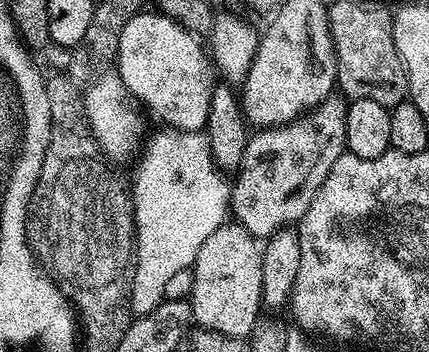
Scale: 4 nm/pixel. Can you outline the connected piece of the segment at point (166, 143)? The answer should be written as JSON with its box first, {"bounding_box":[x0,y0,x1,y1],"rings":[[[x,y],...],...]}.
{"bounding_box":[130,127,232,315],"rings":[[[171,127],[163,131],[165,133],[155,135],[143,152],[143,156],[148,158],[148,173],[136,173],[134,177],[136,272],[132,278],[130,309],[136,315],[149,313],[160,306],[161,301],[165,300],[166,283],[170,283],[170,279],[178,271],[191,269],[195,265],[202,243],[206,243],[206,239],[210,239],[210,235],[214,235],[214,231],[225,224],[230,213],[232,191],[229,182],[224,182],[225,176],[212,160],[207,136],[200,131],[192,133],[192,177],[188,177],[188,133],[181,133]]]}

